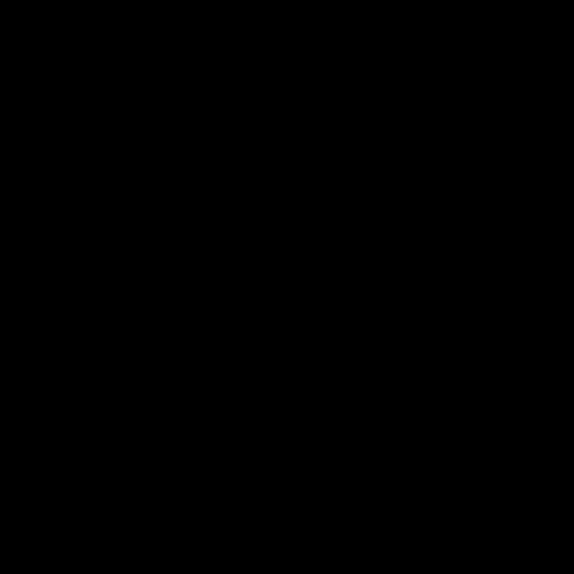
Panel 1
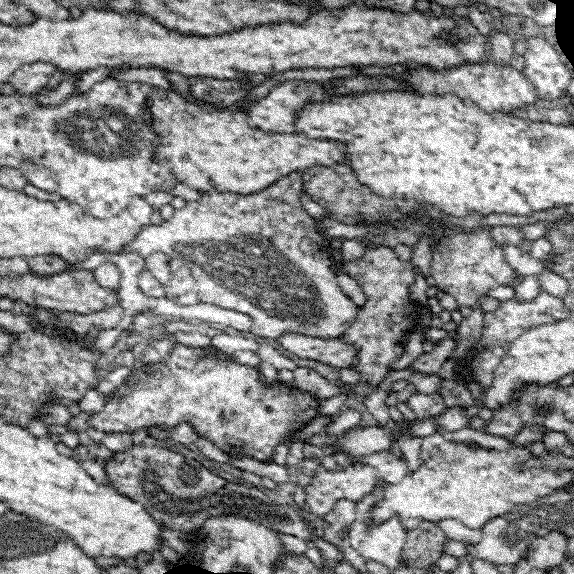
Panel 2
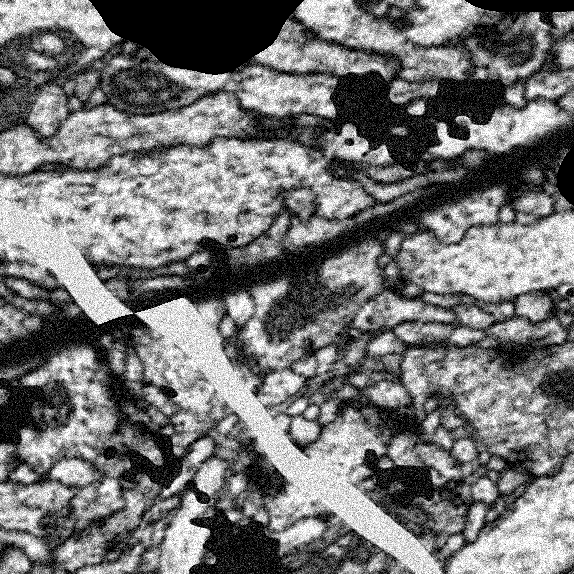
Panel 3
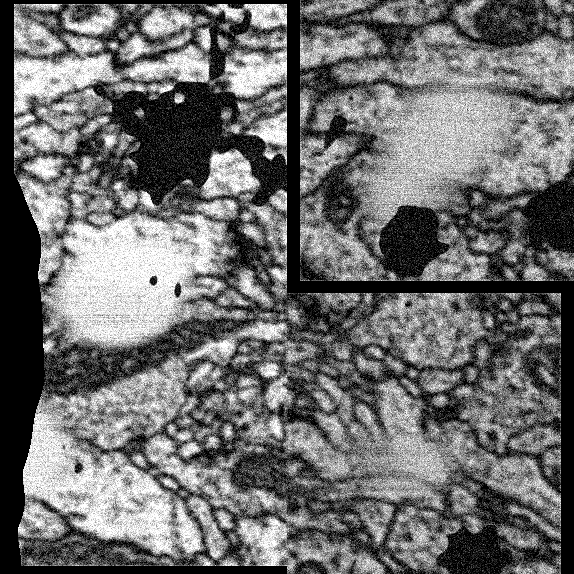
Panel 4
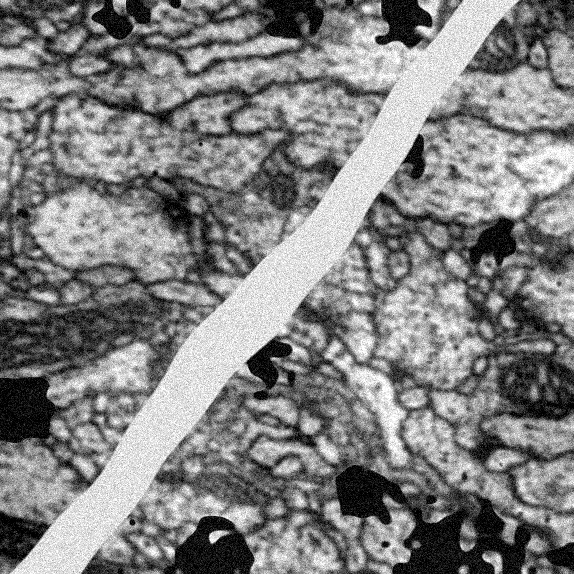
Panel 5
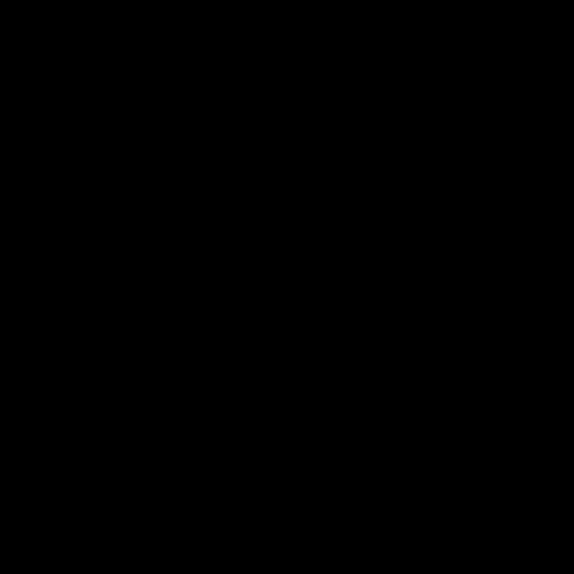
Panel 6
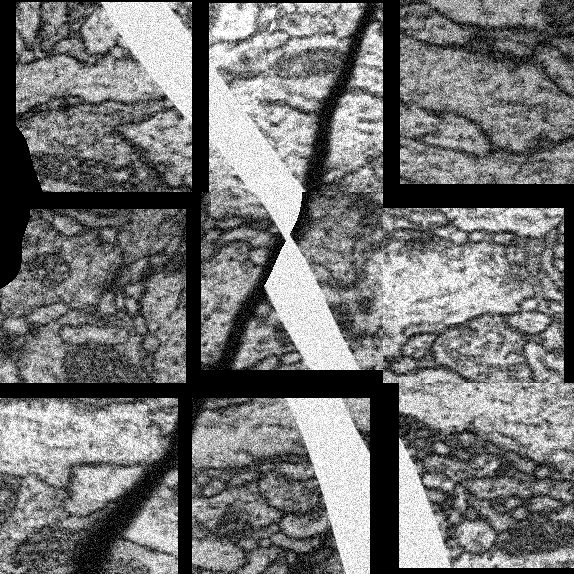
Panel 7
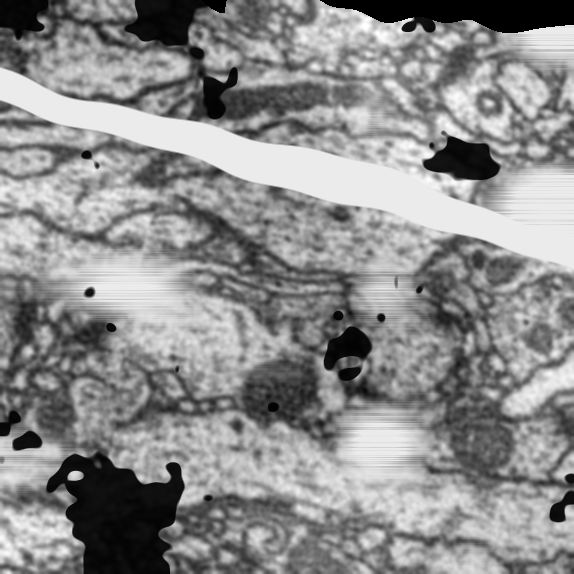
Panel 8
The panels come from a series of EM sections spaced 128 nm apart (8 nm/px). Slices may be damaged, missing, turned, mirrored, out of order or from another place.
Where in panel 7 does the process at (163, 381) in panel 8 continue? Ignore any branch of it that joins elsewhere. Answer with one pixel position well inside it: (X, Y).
(419, 347)

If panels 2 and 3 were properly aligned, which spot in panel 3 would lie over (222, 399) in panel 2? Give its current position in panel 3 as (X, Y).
(343, 442)

